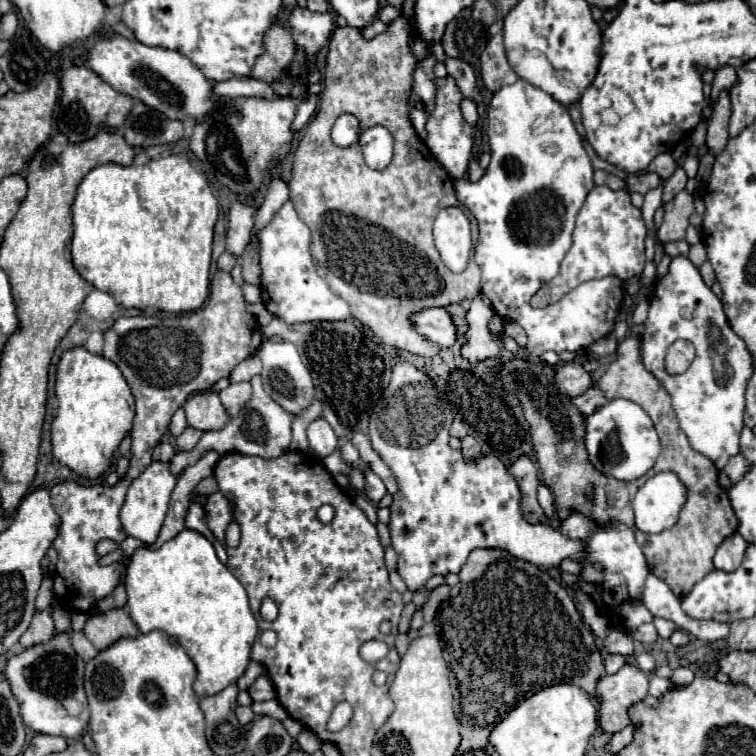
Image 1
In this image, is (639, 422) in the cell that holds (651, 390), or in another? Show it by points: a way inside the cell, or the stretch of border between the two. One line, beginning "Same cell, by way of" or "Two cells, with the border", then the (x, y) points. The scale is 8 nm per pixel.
Two cells, with the border (625, 400), (635, 402), (649, 415), (662, 446), (655, 465), (647, 472), (645, 478)

